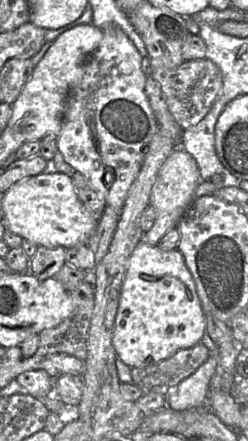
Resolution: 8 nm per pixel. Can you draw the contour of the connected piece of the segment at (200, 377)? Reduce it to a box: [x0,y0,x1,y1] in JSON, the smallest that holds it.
[168,355,218,411]

